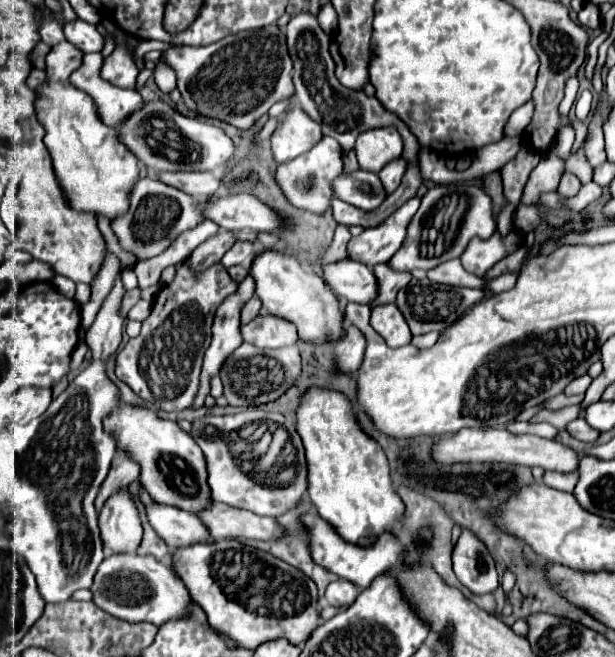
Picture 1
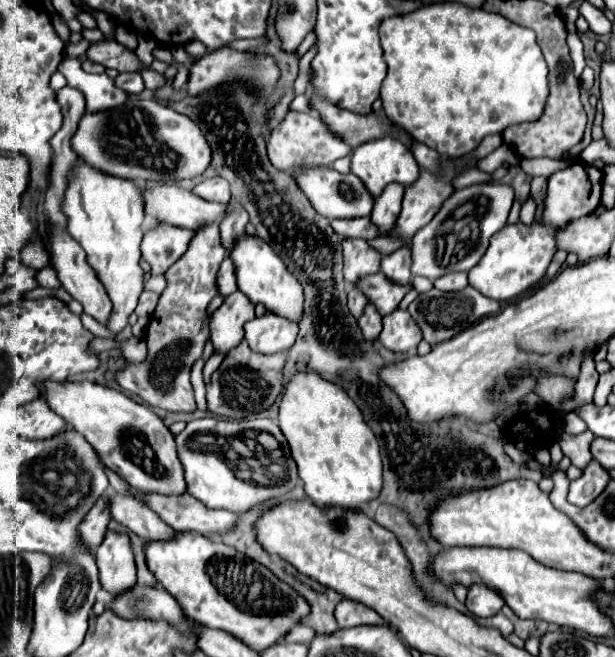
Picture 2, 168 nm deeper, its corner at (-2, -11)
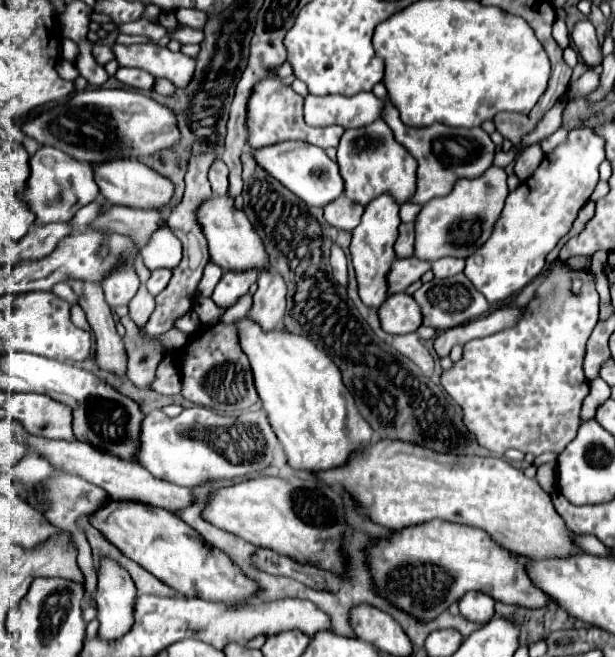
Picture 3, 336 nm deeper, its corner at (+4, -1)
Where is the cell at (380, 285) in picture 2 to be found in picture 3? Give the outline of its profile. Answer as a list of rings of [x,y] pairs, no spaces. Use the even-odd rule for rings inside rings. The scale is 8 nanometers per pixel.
[[[408,257],[408,259],[394,259],[390,273],[386,275],[388,281],[388,295],[400,293],[404,291],[410,283],[418,281],[426,271],[430,269],[430,263],[420,261],[416,257]]]

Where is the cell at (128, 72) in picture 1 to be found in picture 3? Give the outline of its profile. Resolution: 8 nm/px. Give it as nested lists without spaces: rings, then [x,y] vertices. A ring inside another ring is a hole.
[[[120,67],[116,71],[116,79],[128,87],[134,87],[134,89],[142,89],[142,91],[152,91],[152,85],[154,85],[154,77],[150,73],[146,73],[144,69],[126,69],[126,67]]]

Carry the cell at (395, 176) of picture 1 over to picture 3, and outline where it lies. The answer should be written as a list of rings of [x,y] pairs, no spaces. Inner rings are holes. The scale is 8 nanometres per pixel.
[[[376,197],[366,205],[362,223],[352,231],[352,243],[350,243],[350,253],[352,253],[352,263],[356,269],[356,279],[358,279],[358,289],[360,289],[360,299],[368,307],[380,307],[386,301],[386,273],[390,269],[390,263],[394,261],[394,241],[398,237],[398,225],[400,225],[400,205],[394,201],[394,197]]]

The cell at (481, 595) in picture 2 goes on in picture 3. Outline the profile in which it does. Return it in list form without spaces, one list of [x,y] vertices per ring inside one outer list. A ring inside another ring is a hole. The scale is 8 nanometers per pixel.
[[[470,591],[460,599],[460,613],[470,621],[486,623],[494,617],[494,599],[486,593]]]

